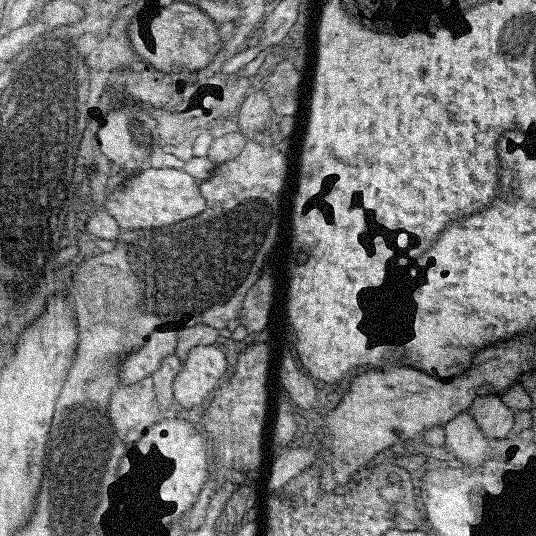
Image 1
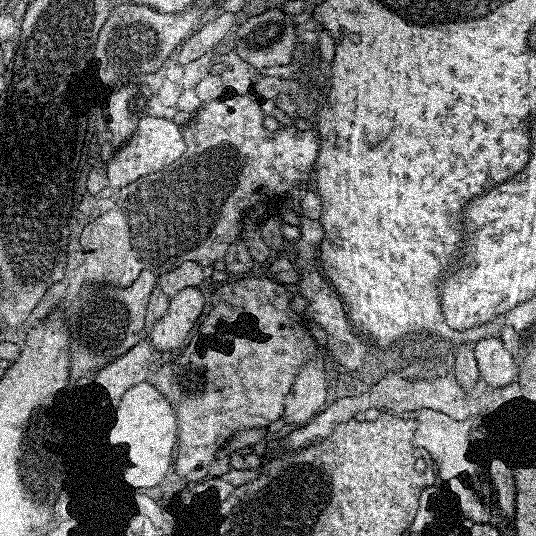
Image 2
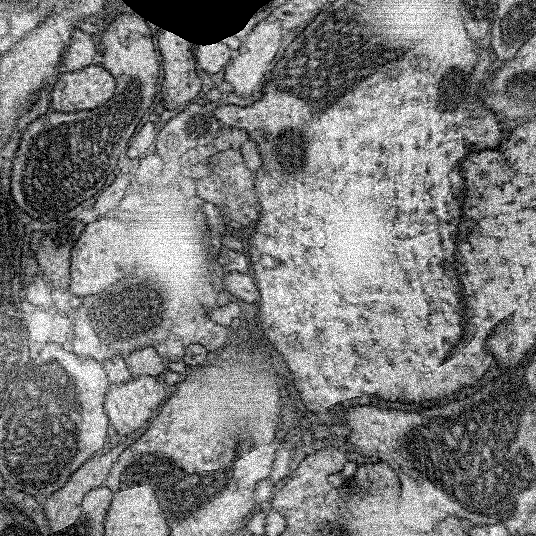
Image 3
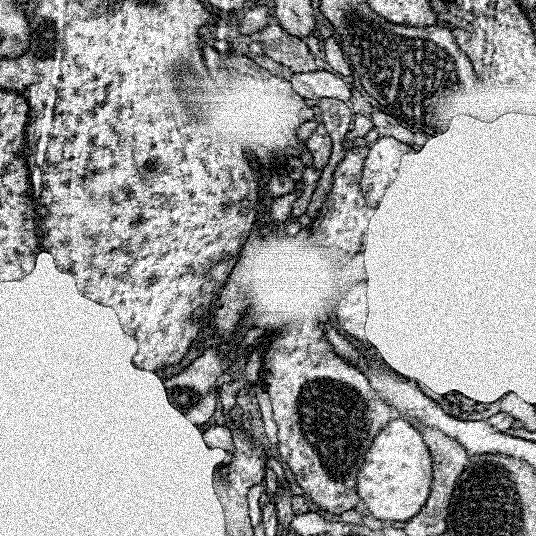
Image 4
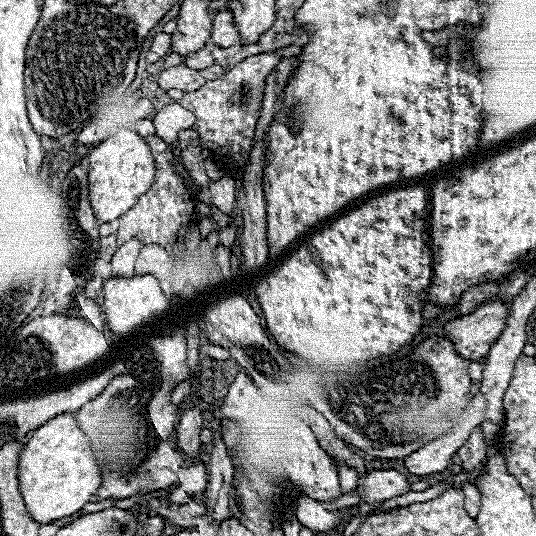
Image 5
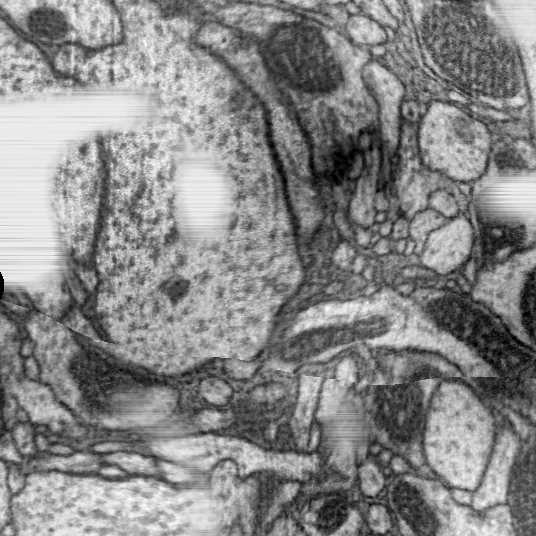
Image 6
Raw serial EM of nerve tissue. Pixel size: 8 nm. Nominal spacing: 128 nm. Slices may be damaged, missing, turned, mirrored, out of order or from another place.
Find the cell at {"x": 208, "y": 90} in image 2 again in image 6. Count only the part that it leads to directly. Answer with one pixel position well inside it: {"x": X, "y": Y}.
{"x": 361, "y": 30}

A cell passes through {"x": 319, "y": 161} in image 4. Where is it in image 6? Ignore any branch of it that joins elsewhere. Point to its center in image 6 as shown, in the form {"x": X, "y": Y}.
{"x": 361, "y": 204}

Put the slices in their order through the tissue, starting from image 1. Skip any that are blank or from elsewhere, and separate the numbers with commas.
1, 2, 3, 4, 5, 6

